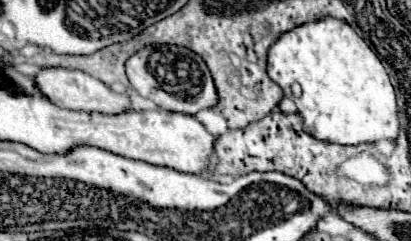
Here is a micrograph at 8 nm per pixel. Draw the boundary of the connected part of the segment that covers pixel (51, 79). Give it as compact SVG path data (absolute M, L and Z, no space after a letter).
M44 69L40 71L36 77L36 83L40 87L40 91L58 107L64 109L76 109L76 111L86 111L86 113L102 113L102 115L118 115L118 113L126 113L132 109L132 97L128 93L116 93L112 91L108 85L104 85L100 79L86 75L82 71L70 71L70 69Z

